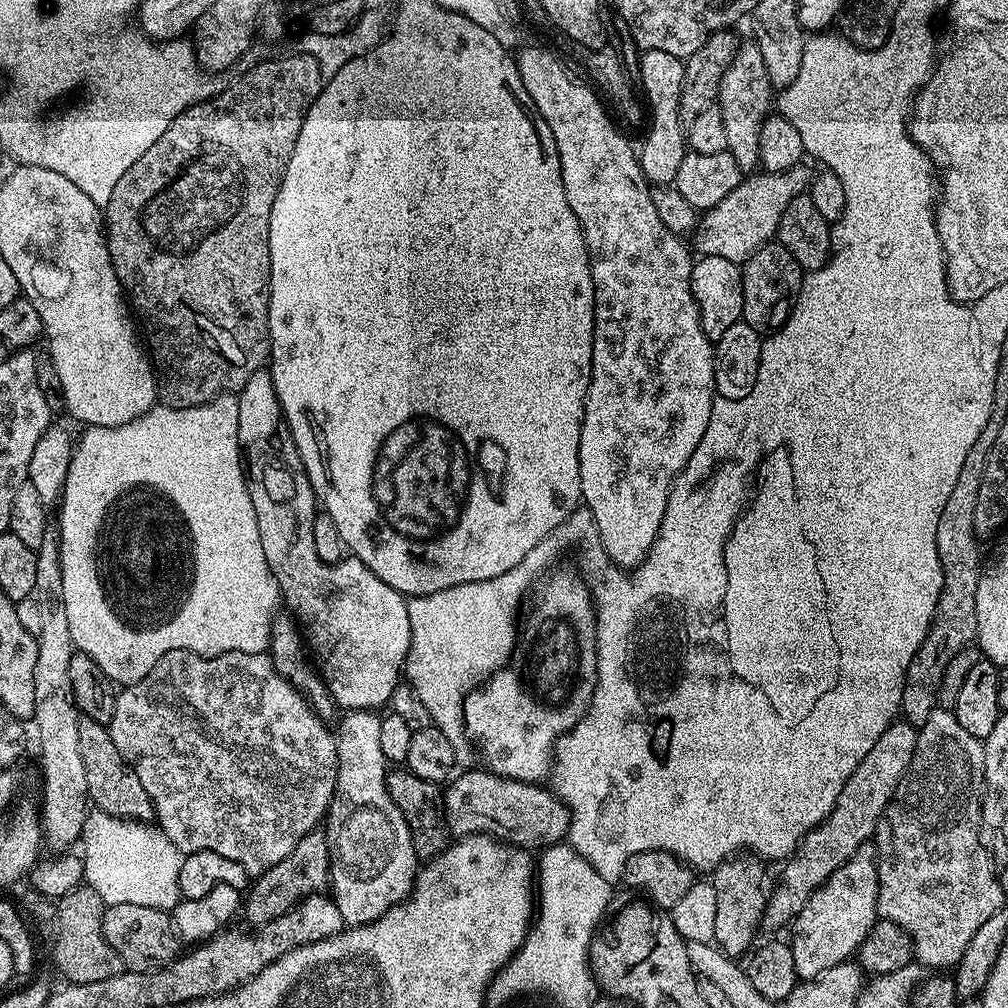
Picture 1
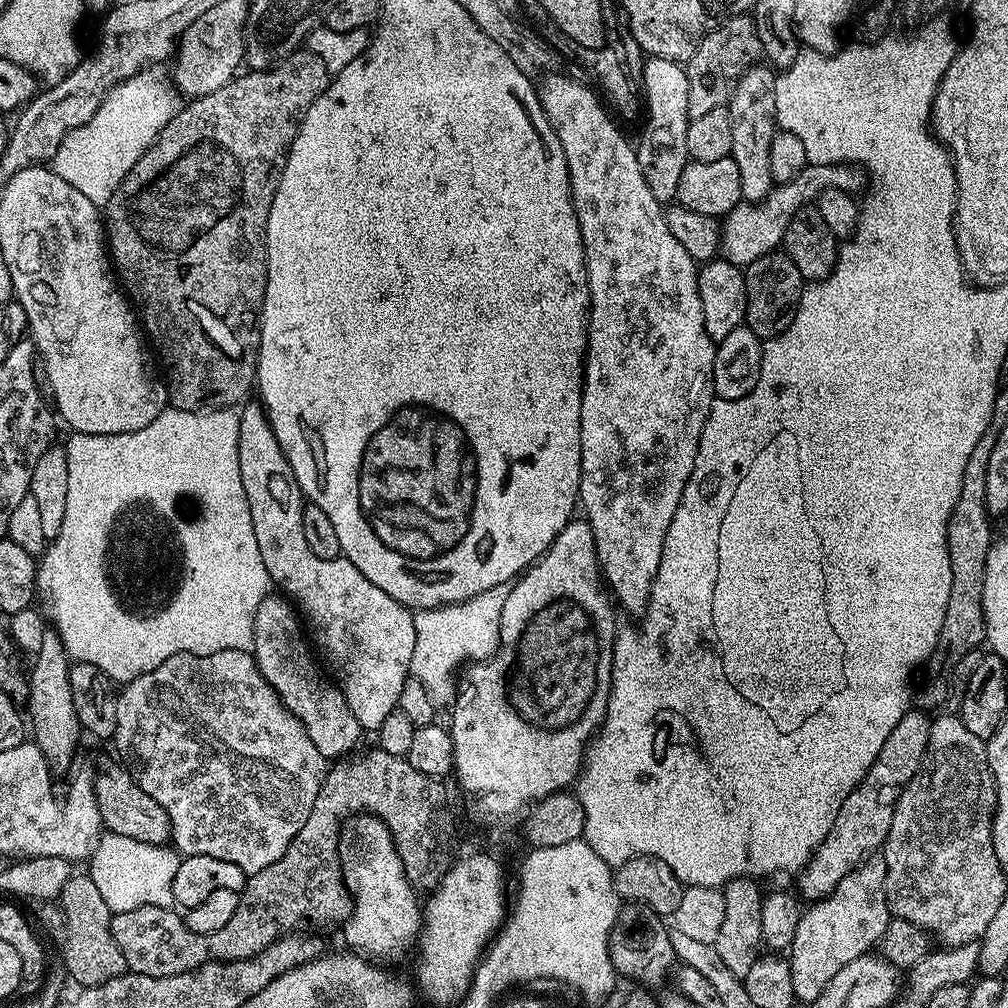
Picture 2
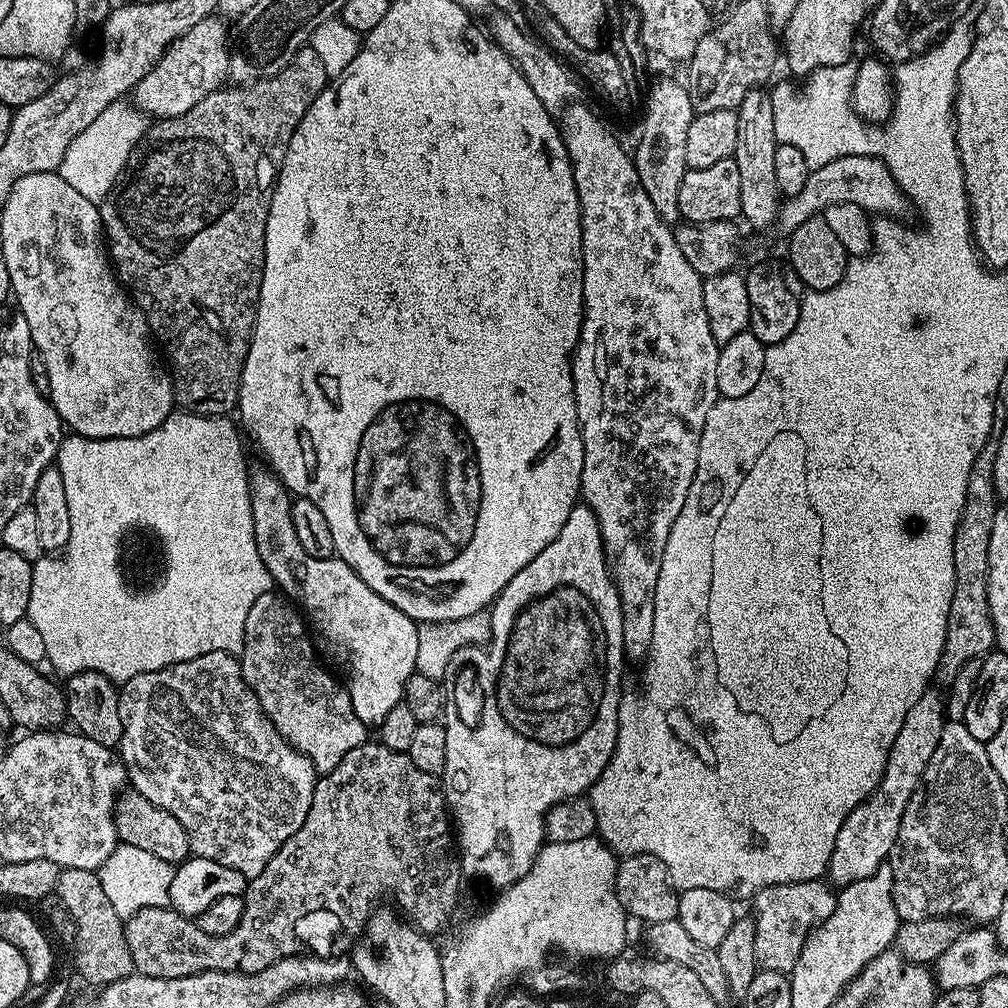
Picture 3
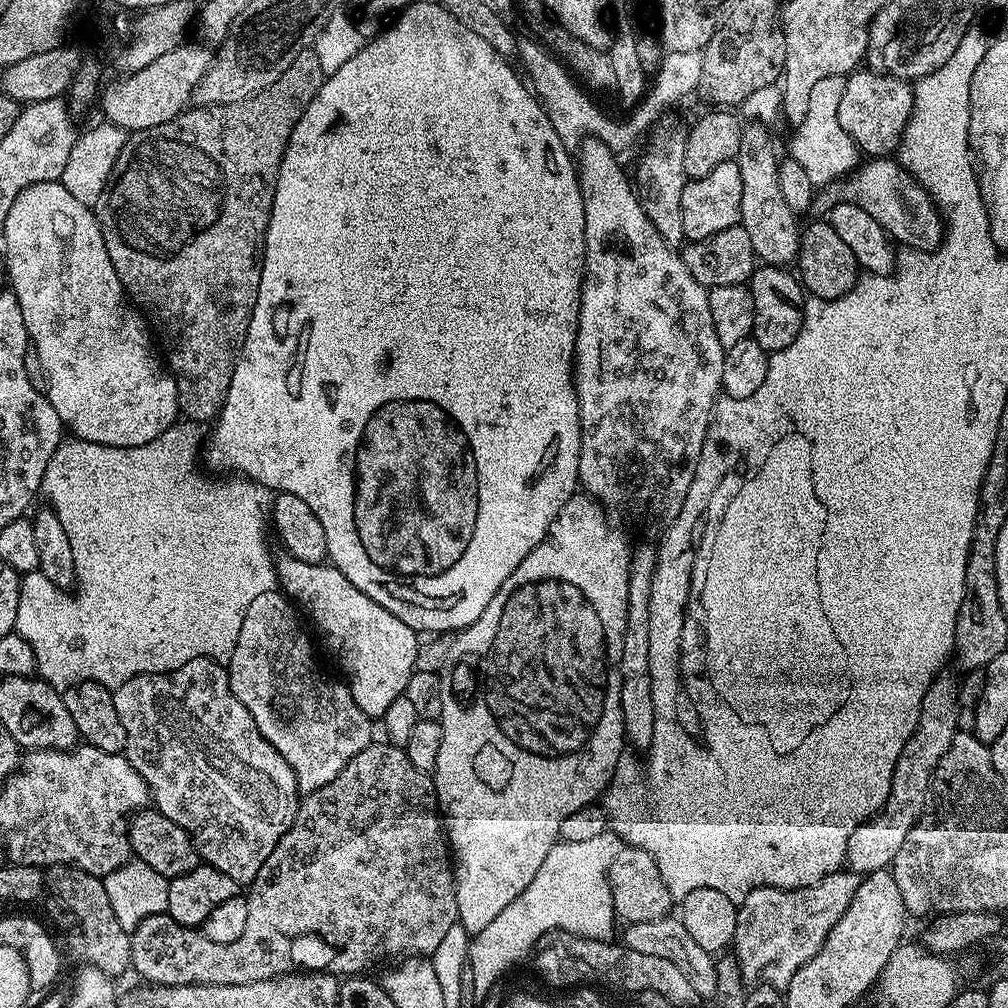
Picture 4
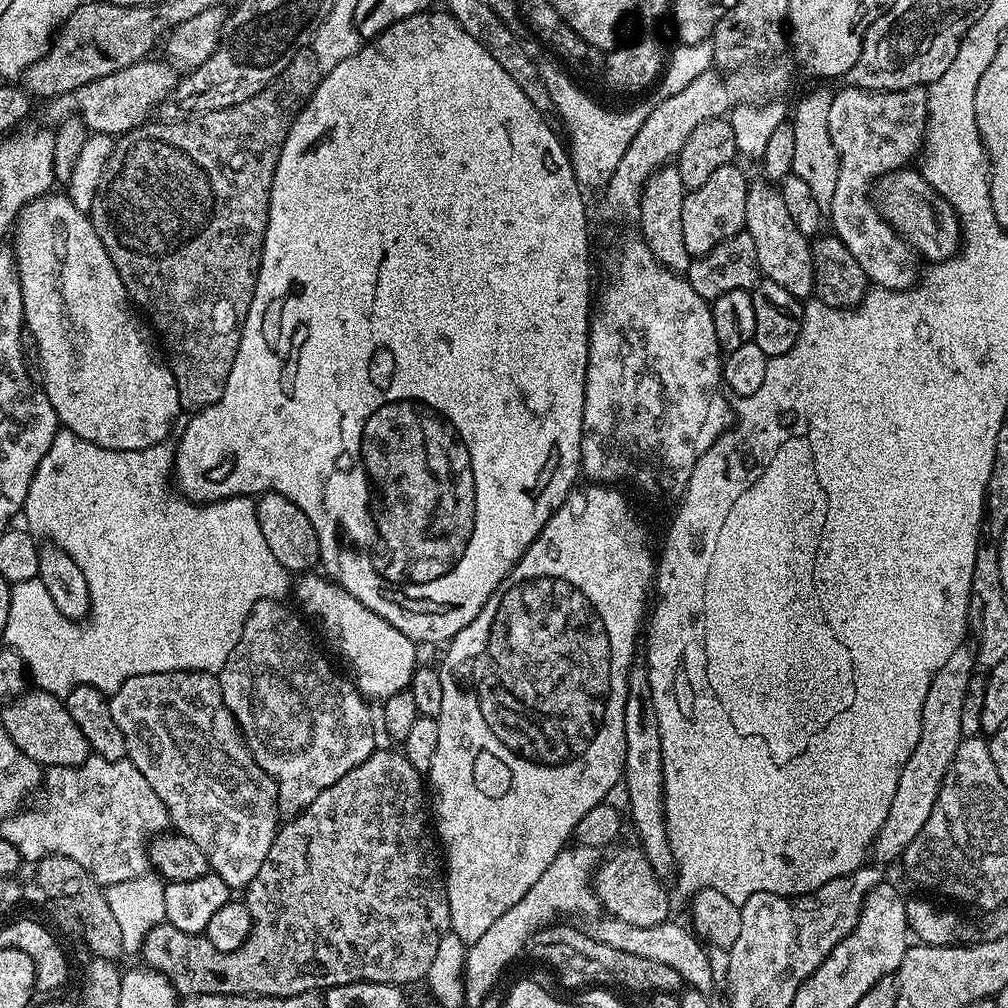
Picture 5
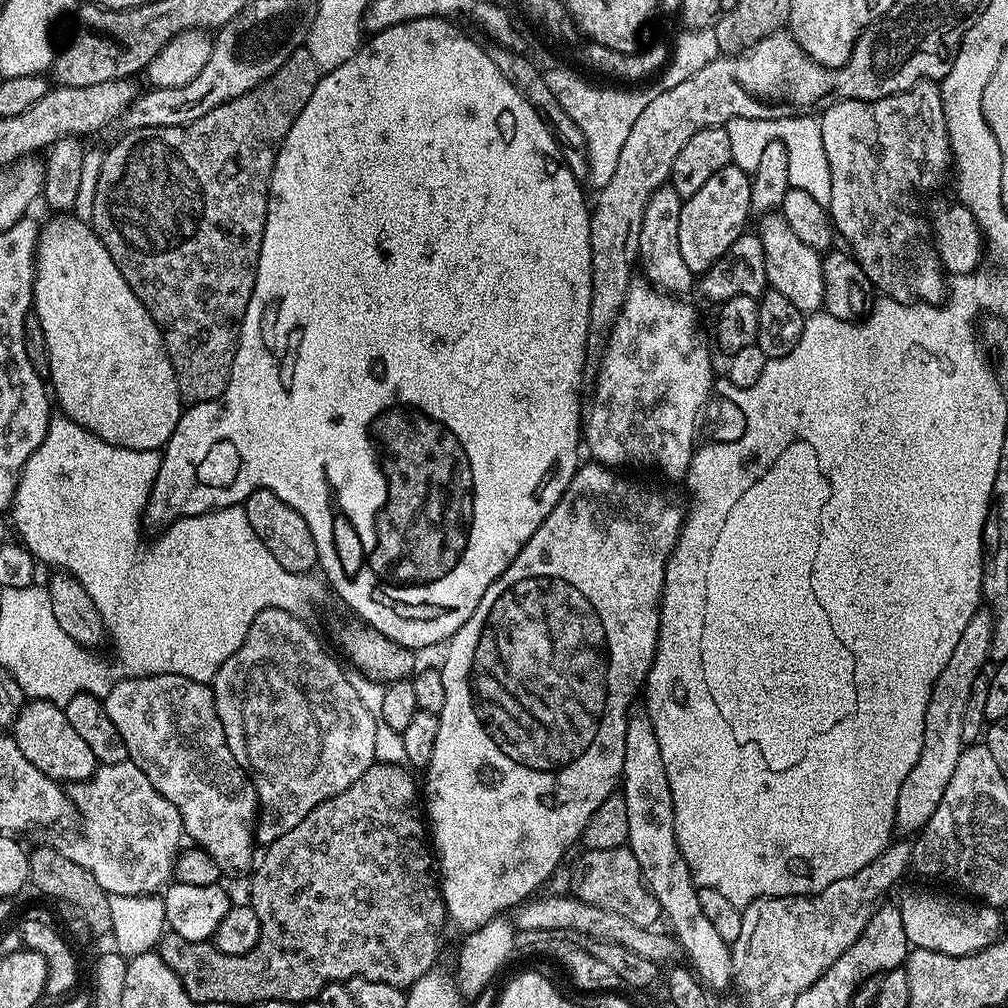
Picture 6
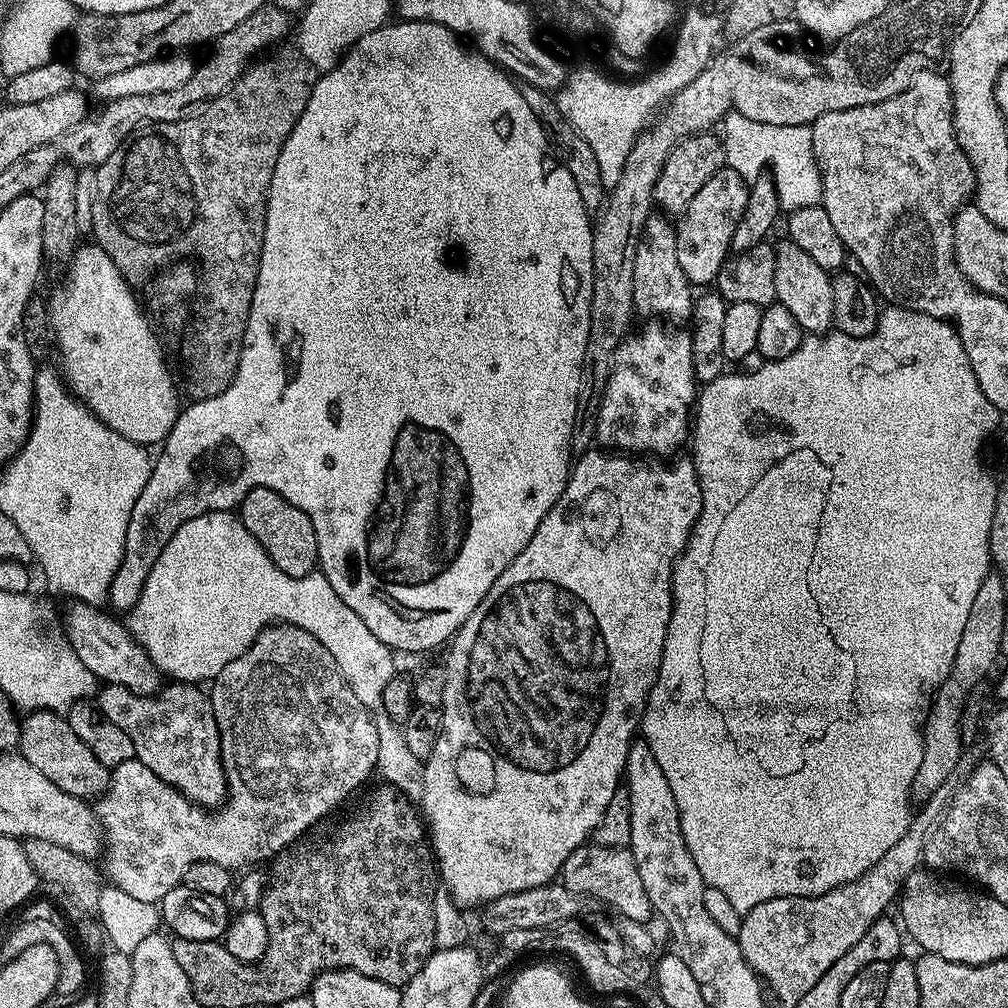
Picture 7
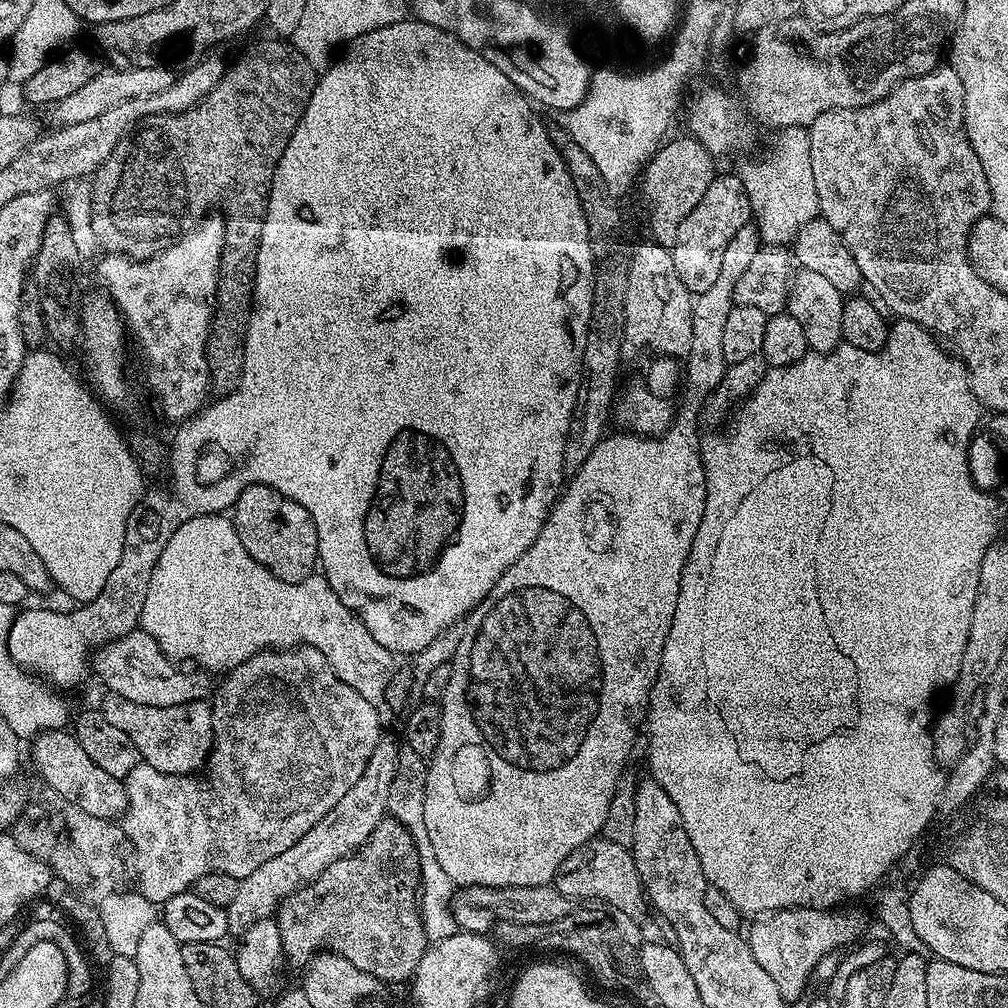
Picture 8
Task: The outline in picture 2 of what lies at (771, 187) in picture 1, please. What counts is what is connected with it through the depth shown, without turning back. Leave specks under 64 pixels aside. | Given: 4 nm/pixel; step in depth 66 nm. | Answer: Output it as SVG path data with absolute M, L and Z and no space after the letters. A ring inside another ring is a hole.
M808 164L795 180L791 180L789 184L776 184L771 194L762 202L741 202L736 205L734 210L730 210L727 216L723 217L722 227L720 230L720 246L722 249L723 259L729 260L732 264L747 266L750 262L754 262L758 258L762 258L768 252L775 252L784 243L784 235L786 234L786 226L790 226L790 222L794 218L794 214L798 214L809 206L815 205L822 193L829 190L833 192L842 192L845 194L863 193L866 188L866 173L858 164L832 164L832 165L816 165Z

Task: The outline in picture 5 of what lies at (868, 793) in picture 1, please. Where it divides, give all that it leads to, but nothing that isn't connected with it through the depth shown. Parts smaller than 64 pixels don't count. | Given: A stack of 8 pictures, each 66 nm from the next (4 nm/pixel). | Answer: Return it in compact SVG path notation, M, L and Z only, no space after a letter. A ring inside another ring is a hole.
M961 646L950 654L942 670L934 674L922 706L922 734L918 738L918 746L914 746L914 754L910 754L902 766L890 814L876 837L874 856L878 859L899 861L910 842L914 842L914 838L918 838L926 826L926 818L930 818L930 810L934 810L938 790L962 739L962 702L966 702L968 687L977 668L975 651L971 647Z

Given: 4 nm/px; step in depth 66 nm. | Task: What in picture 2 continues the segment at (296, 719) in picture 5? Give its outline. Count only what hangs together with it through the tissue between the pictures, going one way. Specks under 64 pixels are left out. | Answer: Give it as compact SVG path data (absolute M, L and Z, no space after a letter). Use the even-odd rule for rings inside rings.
M280 594L268 595L258 606L252 629L254 638L250 651L256 660L256 668L264 675L266 682L270 682L273 690L279 694L281 702L306 726L306 734L310 734L314 746L318 746L318 750L326 758L340 758L351 753L355 749L352 747L359 742L360 735L362 735L359 720L351 713L350 706L347 705L347 700L339 687L322 671L306 639L301 617L292 601Z

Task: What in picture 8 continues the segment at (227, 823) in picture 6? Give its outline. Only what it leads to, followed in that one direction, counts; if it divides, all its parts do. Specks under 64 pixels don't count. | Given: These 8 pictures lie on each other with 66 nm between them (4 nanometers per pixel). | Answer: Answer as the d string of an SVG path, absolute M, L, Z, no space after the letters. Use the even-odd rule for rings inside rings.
M111 694L104 698L102 711L106 722L130 734L134 746L138 746L143 763L154 766L154 770L162 774L179 776L199 773L207 765L208 755L212 753L212 706L207 699L159 708L139 705Z

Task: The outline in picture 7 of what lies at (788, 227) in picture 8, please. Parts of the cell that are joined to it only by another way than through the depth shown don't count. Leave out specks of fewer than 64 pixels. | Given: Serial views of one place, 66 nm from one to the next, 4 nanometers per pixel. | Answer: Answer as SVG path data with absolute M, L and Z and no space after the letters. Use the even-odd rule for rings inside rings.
M728 112L720 126L721 143L724 146L725 165L738 171L739 176L749 184L763 175L762 166L771 165L770 175L775 182L779 204L783 211L789 212L802 206L812 206L823 203L821 172L814 158L813 132L811 125L786 126L780 130L768 130L764 134L766 142L748 144L748 130L742 130L742 120L745 116L737 112Z

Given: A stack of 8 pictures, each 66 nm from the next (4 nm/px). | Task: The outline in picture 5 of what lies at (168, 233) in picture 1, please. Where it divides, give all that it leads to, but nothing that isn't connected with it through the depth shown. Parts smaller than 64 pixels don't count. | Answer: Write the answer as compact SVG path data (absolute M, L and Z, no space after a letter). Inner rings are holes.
M311 47L303 48L301 52L294 54L290 66L286 66L286 70L278 74L278 78L274 78L262 91L254 94L254 98L246 98L246 102L238 102L229 108L214 110L186 120L155 122L156 124L145 122L133 132L125 132L115 141L104 174L100 178L100 188L96 190L96 197L90 202L94 230L98 238L102 238L102 246L106 246L106 254L110 254L110 262L114 262L114 270L118 270L118 278L122 278L122 286L126 286L128 299L150 321L166 353L166 363L176 379L180 406L185 413L195 414L214 406L214 402L222 398L222 390L226 390L226 378L230 378L230 366L234 366L246 314L250 310L250 302L254 298L254 290L258 282L268 225L270 190L276 163L280 157L280 148L286 142L286 134L290 134L290 126L294 126L298 114L302 114L302 110L308 105L314 90L318 90L321 79L318 58L312 53Z

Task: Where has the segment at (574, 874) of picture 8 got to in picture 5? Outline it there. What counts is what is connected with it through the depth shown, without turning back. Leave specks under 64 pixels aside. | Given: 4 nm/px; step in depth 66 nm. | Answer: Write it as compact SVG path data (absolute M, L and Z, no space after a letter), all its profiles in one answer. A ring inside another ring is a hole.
M617 847L613 856L601 859L592 878L592 886L599 907L607 915L618 918L630 926L658 926L669 919L668 892L661 877L654 874L650 862L639 847Z

